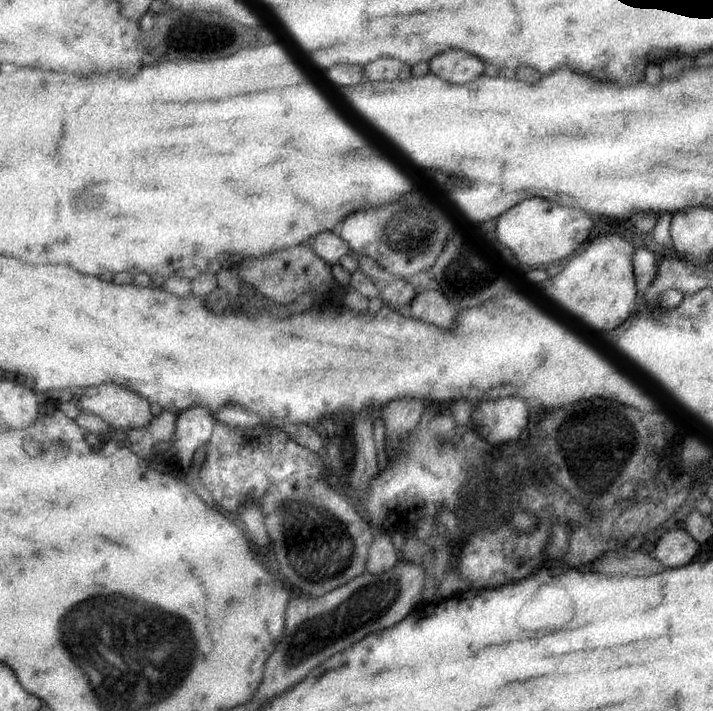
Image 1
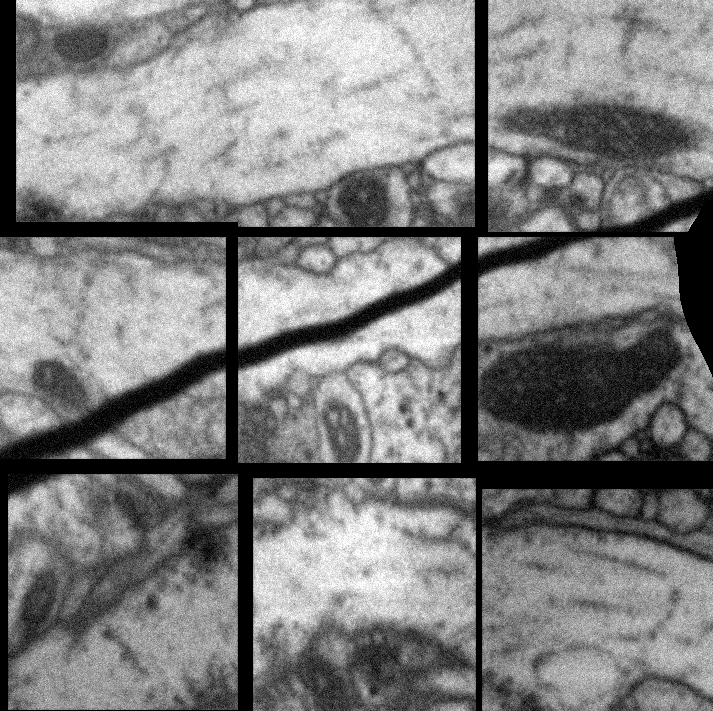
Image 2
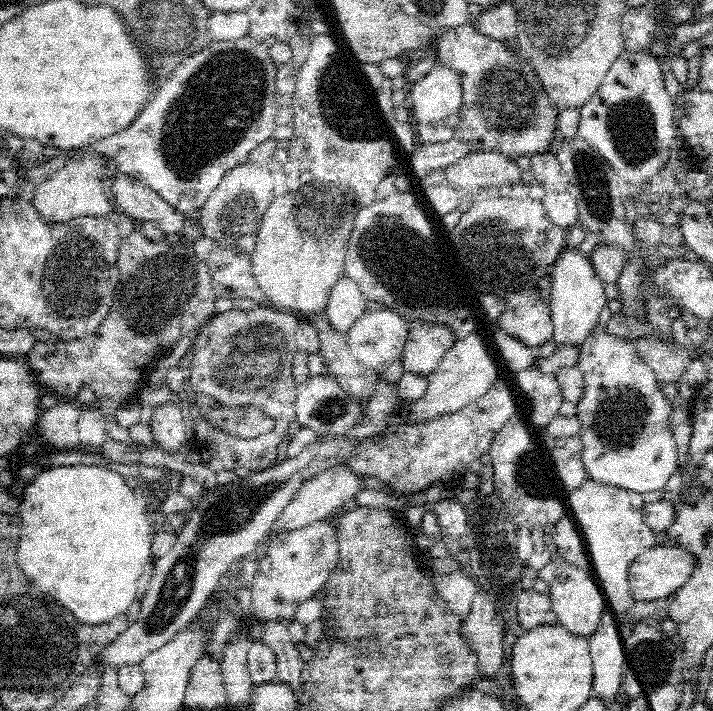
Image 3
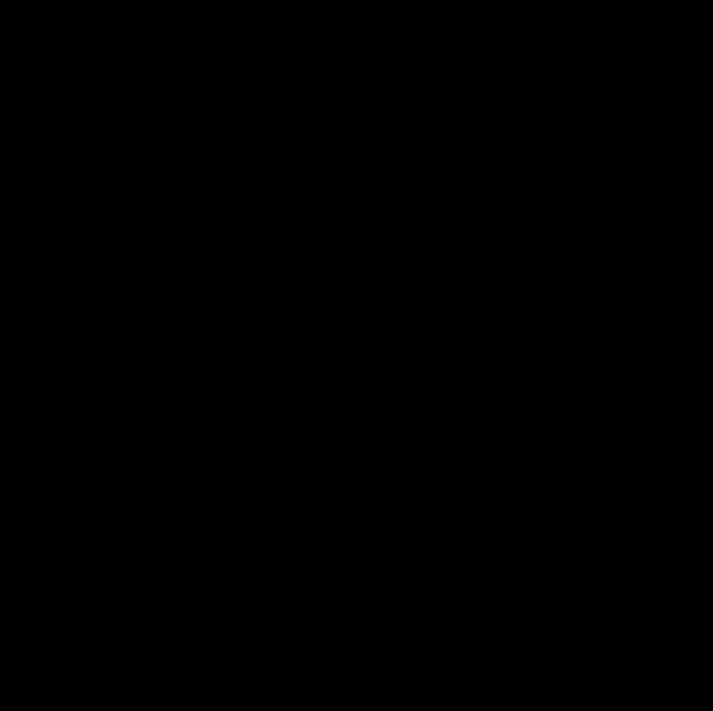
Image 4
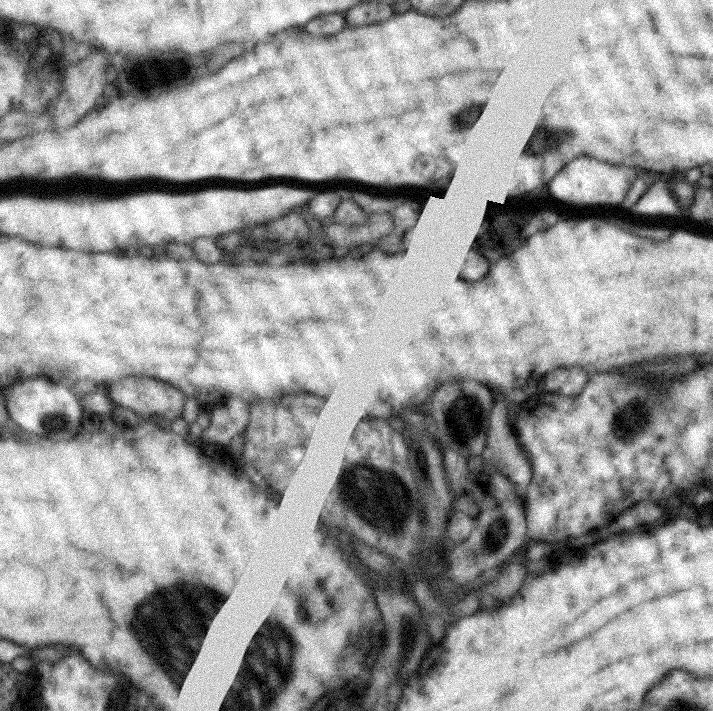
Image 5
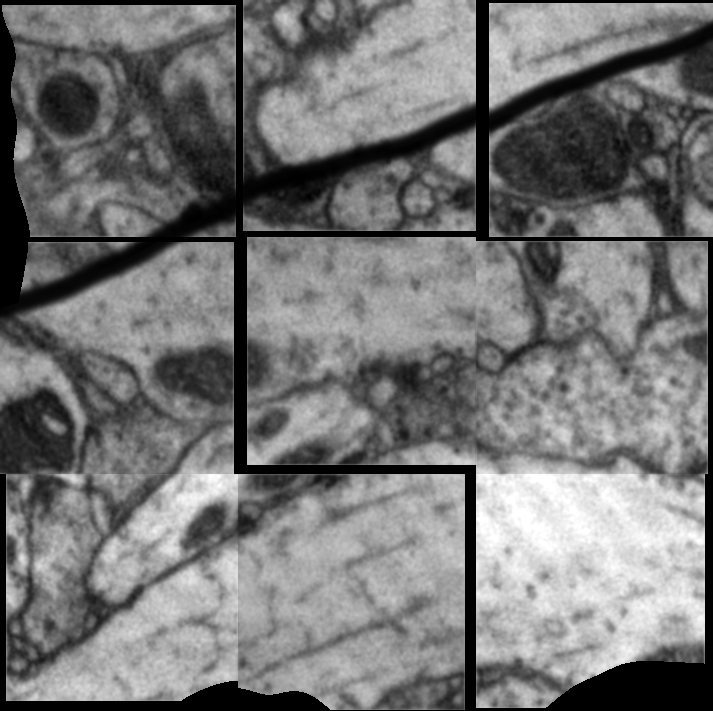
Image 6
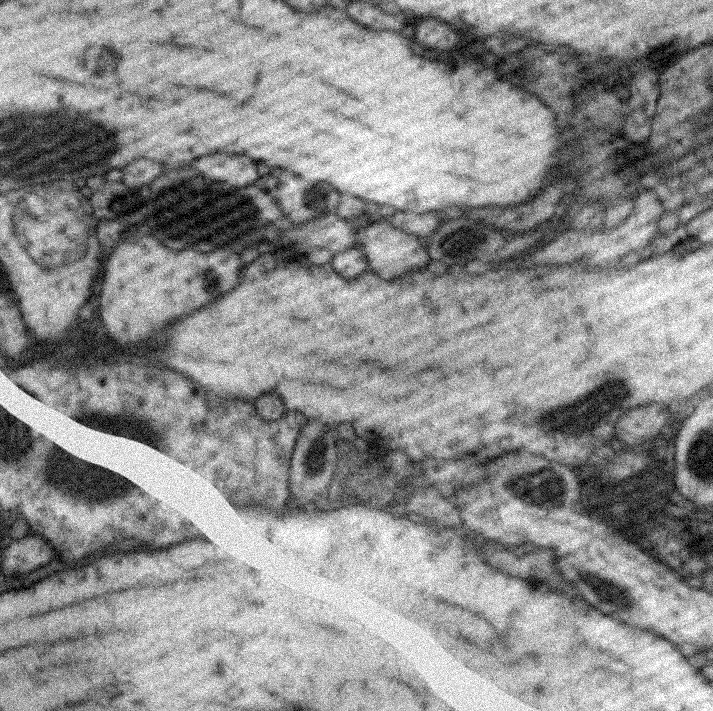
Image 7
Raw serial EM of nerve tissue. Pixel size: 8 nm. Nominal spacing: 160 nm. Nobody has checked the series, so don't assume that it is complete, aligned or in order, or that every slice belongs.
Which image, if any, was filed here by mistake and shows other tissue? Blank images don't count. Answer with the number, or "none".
3

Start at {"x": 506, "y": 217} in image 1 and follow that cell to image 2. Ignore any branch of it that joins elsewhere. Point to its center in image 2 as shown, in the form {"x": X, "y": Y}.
{"x": 466, "y": 164}

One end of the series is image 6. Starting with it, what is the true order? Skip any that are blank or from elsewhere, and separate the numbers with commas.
6, 7, 2, 5, 1

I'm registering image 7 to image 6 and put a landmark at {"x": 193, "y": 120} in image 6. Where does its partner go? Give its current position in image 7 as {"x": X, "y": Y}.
{"x": 572, "y": 121}

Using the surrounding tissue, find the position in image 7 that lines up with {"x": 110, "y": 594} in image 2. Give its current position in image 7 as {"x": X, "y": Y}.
{"x": 570, "y": 624}

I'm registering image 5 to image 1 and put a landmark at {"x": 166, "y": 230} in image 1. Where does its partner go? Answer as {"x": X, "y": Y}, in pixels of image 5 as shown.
{"x": 174, "y": 211}

